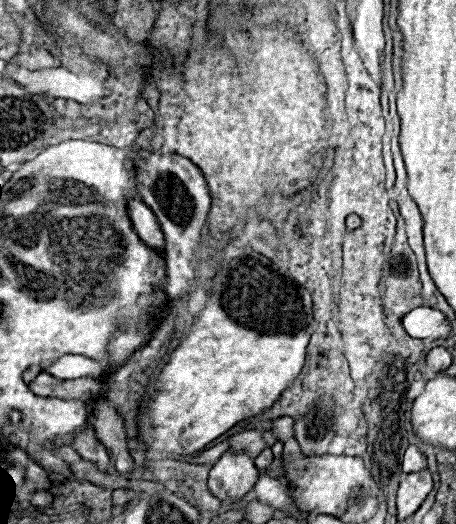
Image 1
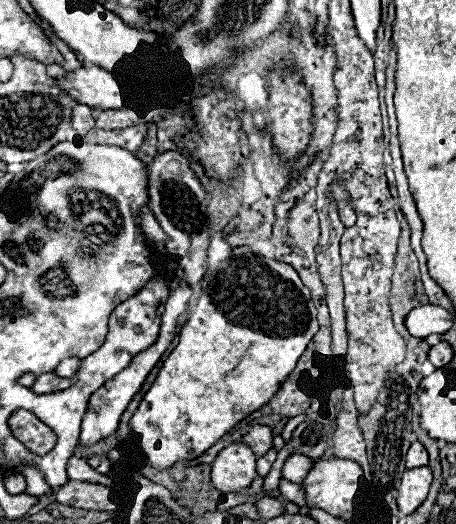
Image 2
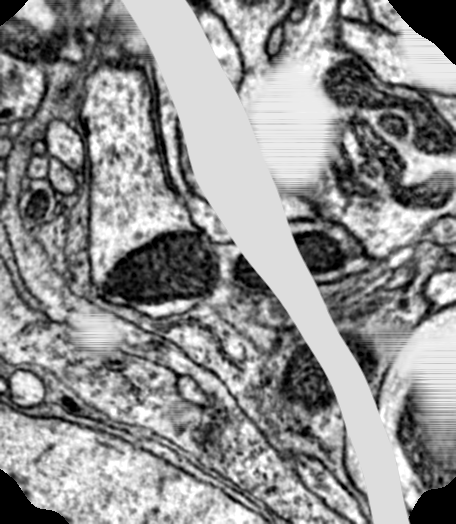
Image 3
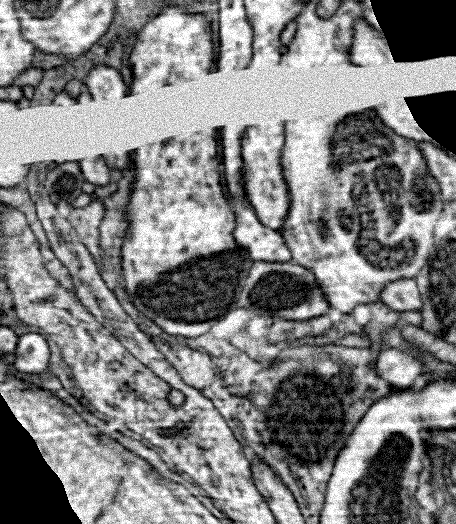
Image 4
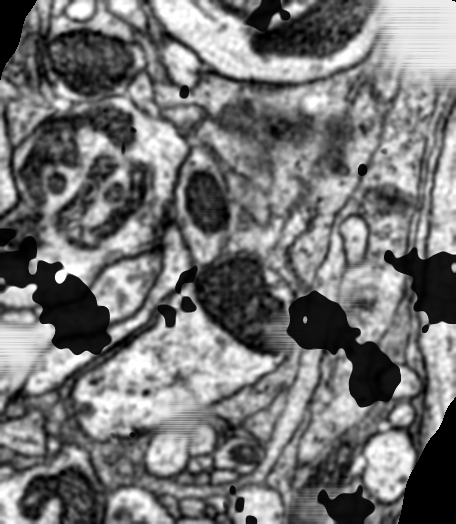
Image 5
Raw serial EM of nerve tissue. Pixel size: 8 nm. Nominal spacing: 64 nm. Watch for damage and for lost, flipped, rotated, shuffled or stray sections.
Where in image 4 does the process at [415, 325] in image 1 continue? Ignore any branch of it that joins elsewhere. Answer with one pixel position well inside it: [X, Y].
[31, 355]

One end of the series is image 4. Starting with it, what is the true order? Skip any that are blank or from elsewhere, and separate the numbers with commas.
4, 3, 5, 2, 1

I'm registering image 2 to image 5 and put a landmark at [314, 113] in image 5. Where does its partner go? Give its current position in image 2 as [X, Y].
[260, 93]

